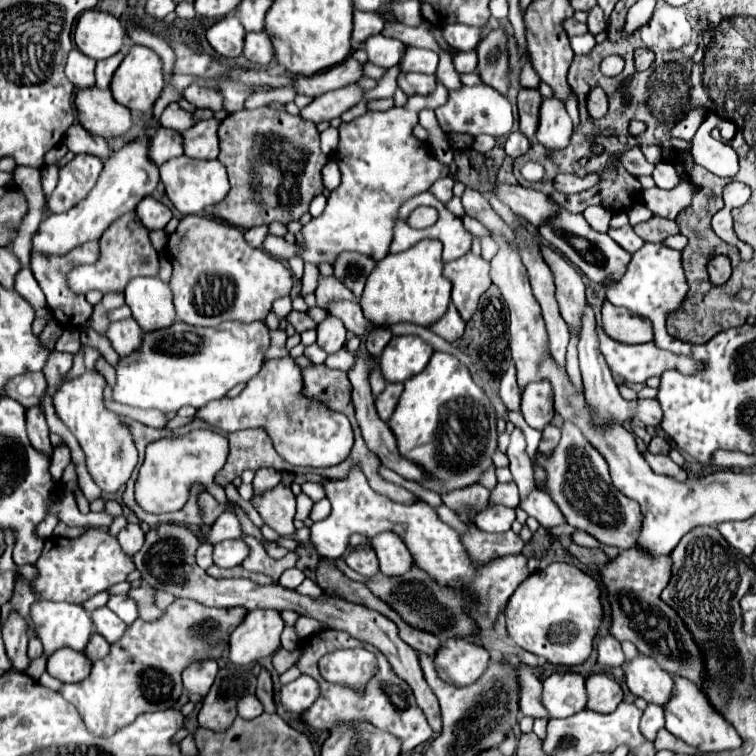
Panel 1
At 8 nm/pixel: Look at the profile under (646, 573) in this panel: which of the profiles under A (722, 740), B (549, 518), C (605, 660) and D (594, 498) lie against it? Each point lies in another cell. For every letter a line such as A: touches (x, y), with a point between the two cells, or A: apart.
A: touches (688, 680)
B: apart
C: touches (615, 638)
D: touches (628, 547)

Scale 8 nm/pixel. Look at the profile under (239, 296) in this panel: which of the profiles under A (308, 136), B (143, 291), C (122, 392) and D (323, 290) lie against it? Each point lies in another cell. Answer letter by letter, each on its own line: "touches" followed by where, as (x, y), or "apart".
A: touches (224, 220)
B: touches (173, 301)
C: touches (199, 326)
D: apart

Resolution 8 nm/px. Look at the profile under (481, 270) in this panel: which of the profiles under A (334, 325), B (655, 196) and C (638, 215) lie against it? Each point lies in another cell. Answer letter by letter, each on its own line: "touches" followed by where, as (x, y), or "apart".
A: apart
B: apart
C: apart

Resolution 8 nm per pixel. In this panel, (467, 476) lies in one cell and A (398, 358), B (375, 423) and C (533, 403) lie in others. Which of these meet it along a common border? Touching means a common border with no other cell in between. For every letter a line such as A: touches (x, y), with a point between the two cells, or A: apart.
A: touches (421, 370)
B: touches (406, 457)
C: apart

